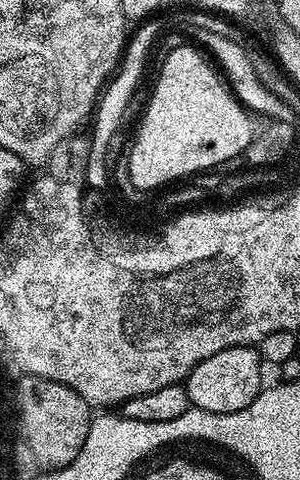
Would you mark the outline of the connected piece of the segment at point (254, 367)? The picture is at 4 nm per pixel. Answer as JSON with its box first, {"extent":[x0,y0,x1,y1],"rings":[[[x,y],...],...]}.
{"extent":[185,345,265,413],"rings":[[[250,345],[229,347],[225,351],[217,351],[217,355],[209,355],[209,359],[197,363],[187,376],[185,384],[192,406],[214,413],[232,413],[249,407],[264,388],[263,369],[265,362],[258,348]]]}

